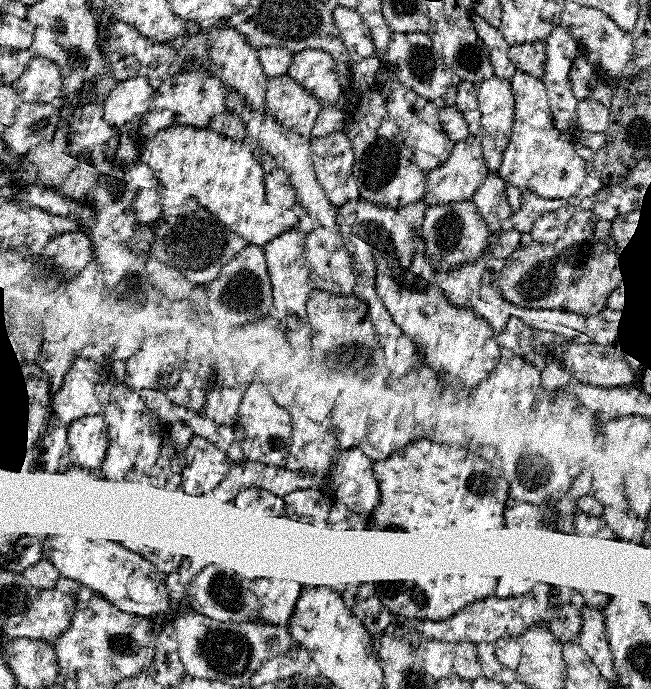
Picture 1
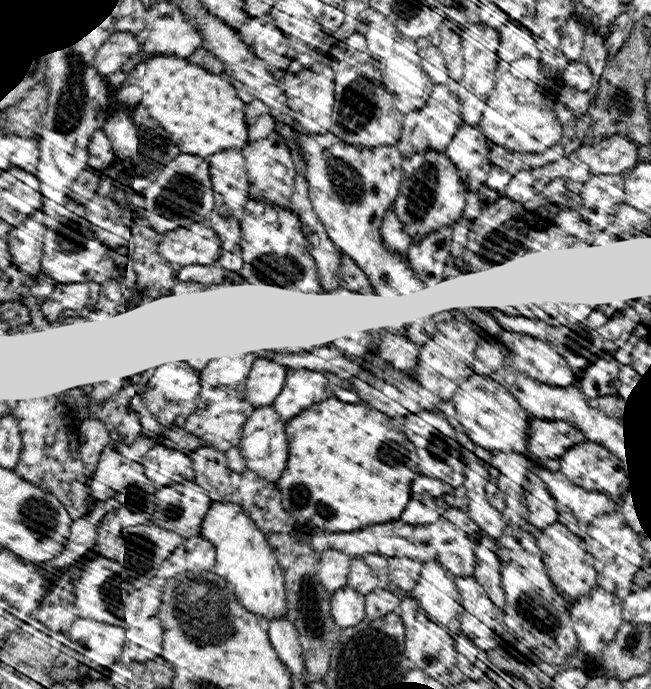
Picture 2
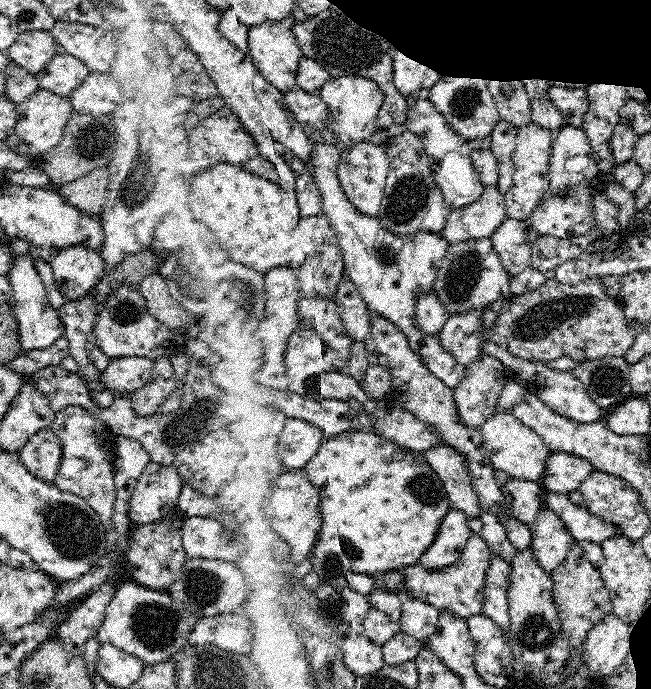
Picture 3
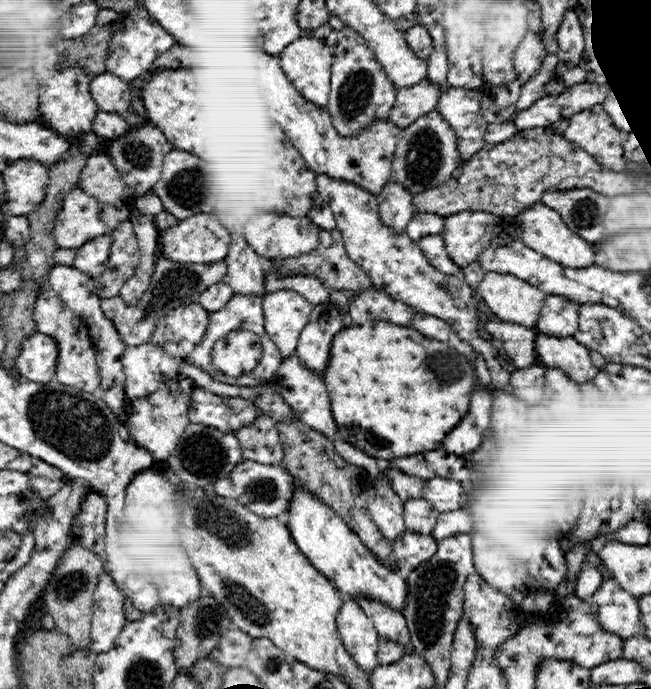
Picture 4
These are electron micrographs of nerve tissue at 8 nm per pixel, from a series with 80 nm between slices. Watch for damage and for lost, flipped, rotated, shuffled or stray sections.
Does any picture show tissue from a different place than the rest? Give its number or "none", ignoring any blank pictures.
none

